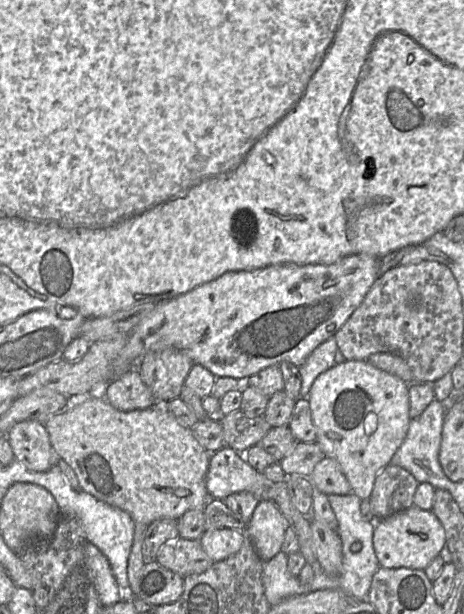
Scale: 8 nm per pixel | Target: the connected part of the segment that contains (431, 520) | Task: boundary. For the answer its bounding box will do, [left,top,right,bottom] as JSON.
[373,506,446,570]

